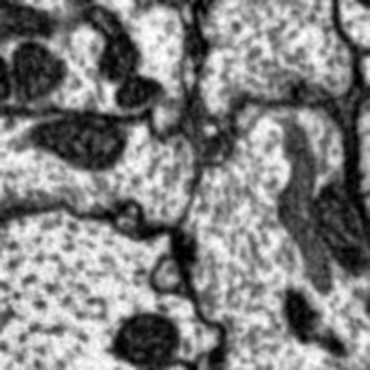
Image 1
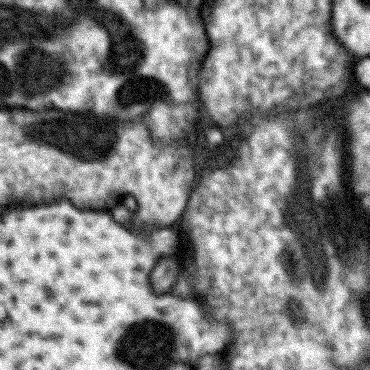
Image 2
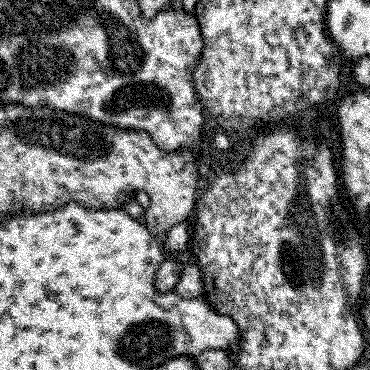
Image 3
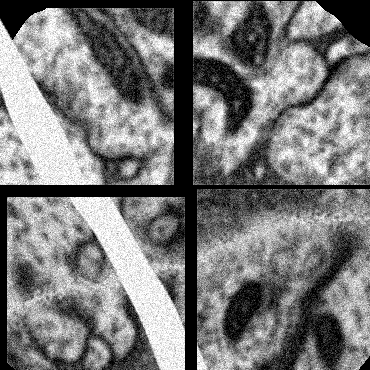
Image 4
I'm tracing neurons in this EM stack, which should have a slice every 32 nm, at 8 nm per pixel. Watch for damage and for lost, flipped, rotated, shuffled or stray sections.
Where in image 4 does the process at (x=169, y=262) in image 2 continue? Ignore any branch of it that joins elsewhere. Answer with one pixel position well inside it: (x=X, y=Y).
(x=90, y=258)

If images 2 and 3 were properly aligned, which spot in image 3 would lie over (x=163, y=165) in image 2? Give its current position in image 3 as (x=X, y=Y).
(x=170, y=166)

